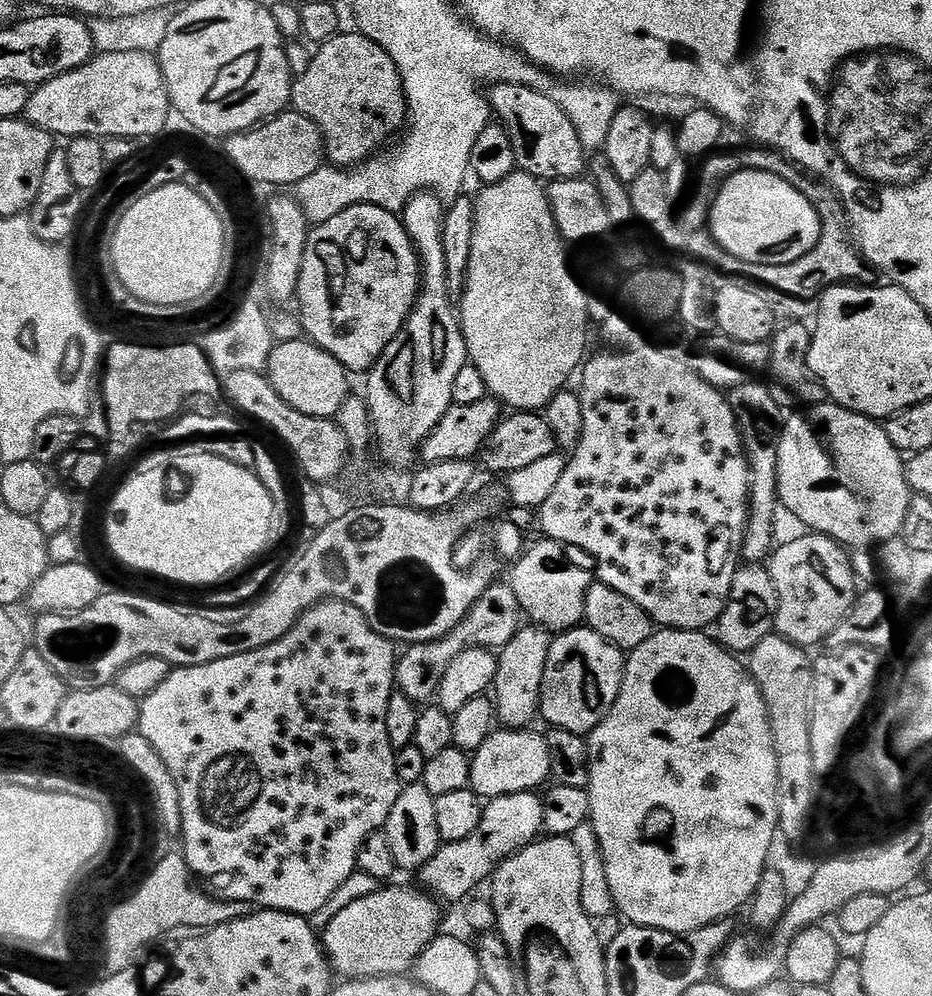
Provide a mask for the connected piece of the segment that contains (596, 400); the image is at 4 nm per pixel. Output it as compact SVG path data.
M643 344L629 346L623 350L604 350L608 352L600 352L597 356L589 355L583 361L582 371L578 376L578 395L582 402L582 434L567 457L562 478L558 479L557 486L538 508L540 528L549 540L558 540L569 549L581 548L582 551L589 552L596 559L594 572L599 583L614 586L614 590L626 594L630 602L638 602L638 606L642 606L642 610L646 610L657 625L683 628L685 632L698 632L719 621L722 610L728 605L734 574L742 564L740 547L748 521L750 490L748 459L744 456L744 447L740 444L738 426L728 405L727 395L721 389L707 384L690 367L687 359L679 360L672 353L675 351L665 350L663 347L651 348L650 345Z

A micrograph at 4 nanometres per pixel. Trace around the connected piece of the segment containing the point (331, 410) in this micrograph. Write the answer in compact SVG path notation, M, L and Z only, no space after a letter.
M307 338L277 343L268 359L266 375L276 393L294 406L294 410L319 420L339 417L350 395L346 369L325 348L318 347Z

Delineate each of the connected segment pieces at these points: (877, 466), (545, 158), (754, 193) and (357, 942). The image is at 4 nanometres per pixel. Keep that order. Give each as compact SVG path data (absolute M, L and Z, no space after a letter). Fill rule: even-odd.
M823 402L816 404L809 412L804 412L801 416L792 416L783 421L780 434L780 449L778 450L778 490L780 491L780 503L783 511L788 511L796 520L801 520L805 524L805 529L813 533L829 536L832 540L837 540L842 545L852 550L868 550L875 546L883 546L890 540L895 540L903 533L906 522L906 510L910 506L913 498L913 491L908 486L906 475L905 457L893 446L890 438L884 433L883 427L877 421L871 420L868 416L863 416L857 412L846 410L841 404Z
M499 82L491 85L490 103L495 119L508 132L510 146L514 146L514 158L519 171L528 172L541 182L551 182L555 179L565 180L571 176L579 177L580 172L586 168L586 150L580 141L578 130L570 118L566 118L566 110L558 106L558 102L547 92L540 92L526 84L502 84Z
M741 167L719 185L718 191L710 204L709 227L712 229L712 239L717 245L720 244L736 260L744 260L745 265L769 264L790 264L800 255L812 252L818 239L816 227L820 224L820 216L816 213L814 205L808 201L804 192L799 192L788 180L783 180L776 172L768 172L764 168Z
M377 887L374 894L366 898L358 898L358 902L350 902L346 910L331 913L328 925L322 928L324 955L332 965L333 973L354 980L369 980L375 976L399 976L407 973L415 965L416 960L426 950L431 940L438 935L436 927L440 924L441 905L429 893L416 888Z

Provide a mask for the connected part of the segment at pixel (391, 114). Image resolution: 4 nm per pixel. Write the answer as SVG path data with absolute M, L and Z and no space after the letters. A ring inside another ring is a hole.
M337 34L332 40L319 45L317 52L320 53L313 58L308 73L293 83L290 101L295 111L320 127L327 159L336 166L359 164L380 152L389 143L387 140L392 135L395 137L405 127L408 118L408 97L404 94L404 83L398 74L398 66L394 66L390 54L386 54L386 50L382 50L382 46L370 38L359 34L344 35Z

